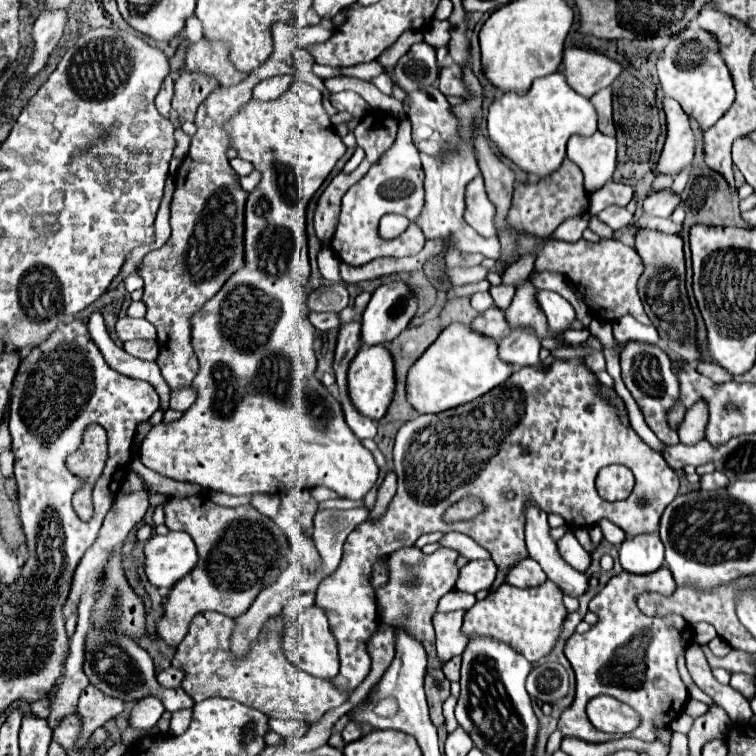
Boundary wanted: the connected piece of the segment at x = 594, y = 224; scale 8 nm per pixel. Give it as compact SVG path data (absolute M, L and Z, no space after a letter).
M591 216L589 228L599 236L599 238L613 238L613 230L609 226L605 226L603 222L599 222L595 216Z

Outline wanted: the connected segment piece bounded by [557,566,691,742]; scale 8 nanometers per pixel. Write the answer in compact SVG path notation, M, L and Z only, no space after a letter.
M665 566L651 574L631 574L623 570L589 602L589 610L599 616L599 622L585 634L573 634L565 644L565 656L577 678L577 696L559 718L557 728L563 736L581 738L585 742L615 740L615 734L595 730L585 714L585 704L599 694L609 694L629 704L639 714L641 724L627 736L635 736L645 742L655 742L657 732L661 728L669 728L669 724L681 714L687 690L677 670L677 658L691 642L691 628L681 616L649 618L635 604L635 596L641 592L669 594L675 586L677 584Z

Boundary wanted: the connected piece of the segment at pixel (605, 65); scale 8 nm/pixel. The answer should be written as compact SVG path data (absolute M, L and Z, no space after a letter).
M573 46L565 50L563 72L575 92L591 98L595 92L611 86L623 72L623 66L601 52Z

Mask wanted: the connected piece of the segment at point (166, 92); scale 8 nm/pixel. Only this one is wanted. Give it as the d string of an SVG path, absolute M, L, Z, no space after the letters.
M167 76L161 84L161 90L155 98L155 106L157 110L163 114L163 116L169 116L169 110L171 110L171 96L173 96L173 78Z

